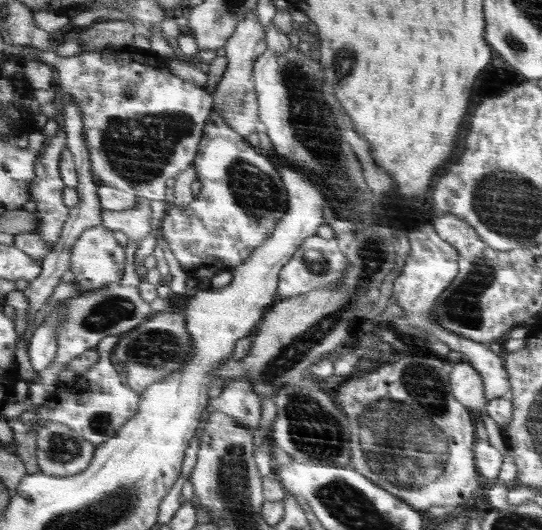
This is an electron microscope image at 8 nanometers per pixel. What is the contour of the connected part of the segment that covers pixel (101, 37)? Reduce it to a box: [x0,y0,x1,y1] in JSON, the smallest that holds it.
[80,20,138,51]

